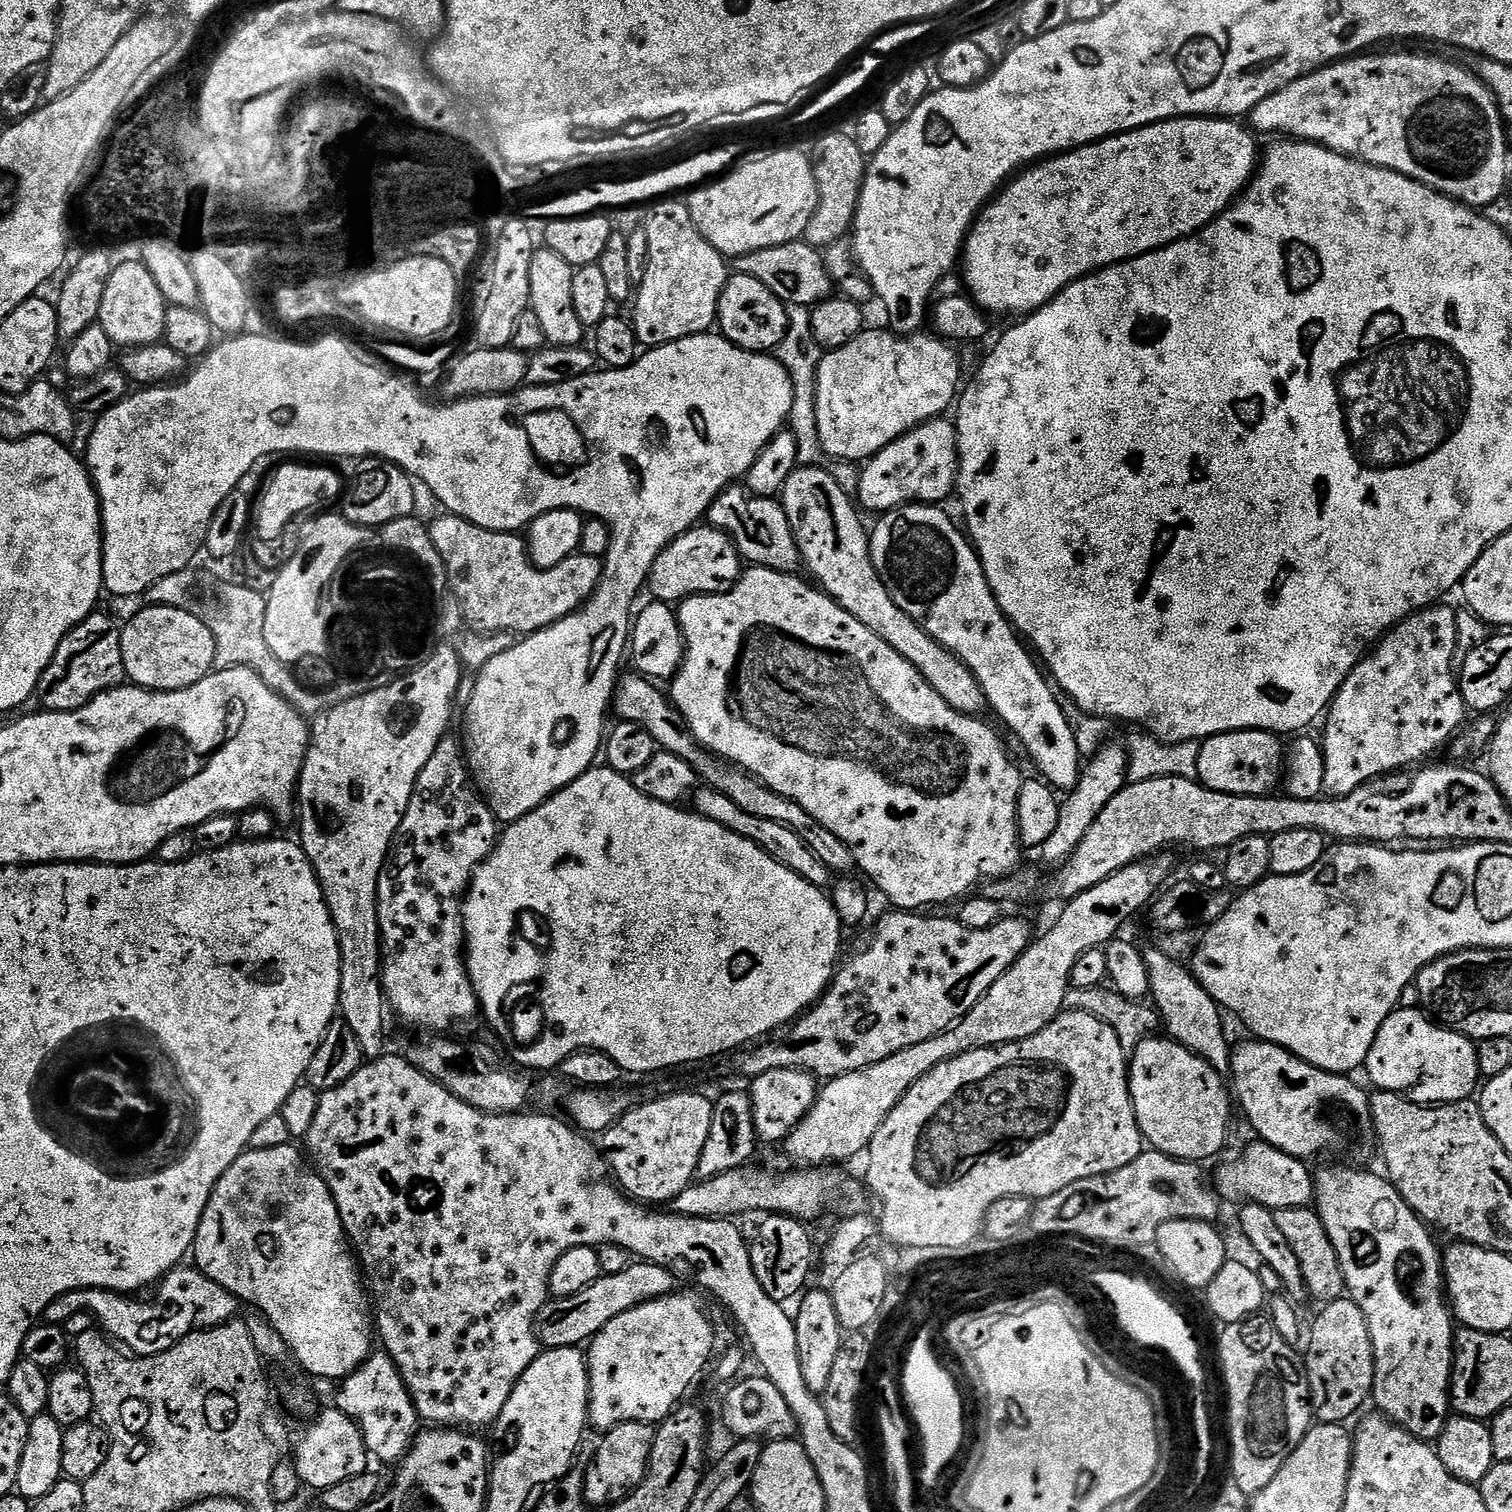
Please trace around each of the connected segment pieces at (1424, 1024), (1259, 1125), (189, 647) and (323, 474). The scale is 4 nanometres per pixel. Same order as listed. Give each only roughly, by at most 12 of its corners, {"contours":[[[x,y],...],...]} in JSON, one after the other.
{"contours":[[[1397,1007],[1370,1046],[1371,1087],[1425,1106],[1469,1099],[1476,1044]],[[1277,1044],[1230,1052],[1259,1139],[1299,1160],[1344,1156],[1370,1096]],[[144,606],[120,634],[124,675],[173,692],[213,671],[214,634]],[[319,463],[284,464],[254,508],[262,540],[285,539],[311,508],[342,496]]]}

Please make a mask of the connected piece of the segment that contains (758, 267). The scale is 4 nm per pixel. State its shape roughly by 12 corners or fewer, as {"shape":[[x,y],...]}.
{"shape":[[803,239],[735,257],[784,303],[833,295],[819,248]]}

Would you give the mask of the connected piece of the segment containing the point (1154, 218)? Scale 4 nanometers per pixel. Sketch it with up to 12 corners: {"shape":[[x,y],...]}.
{"shape":[[1182,116],[1012,177],[964,242],[970,299],[1031,314],[1194,236],[1257,137]]}

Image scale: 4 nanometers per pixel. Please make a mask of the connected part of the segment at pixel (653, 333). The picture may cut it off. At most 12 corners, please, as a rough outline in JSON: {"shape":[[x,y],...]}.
{"shape":[[664,198],[634,296],[645,349],[707,333],[726,258]]}

